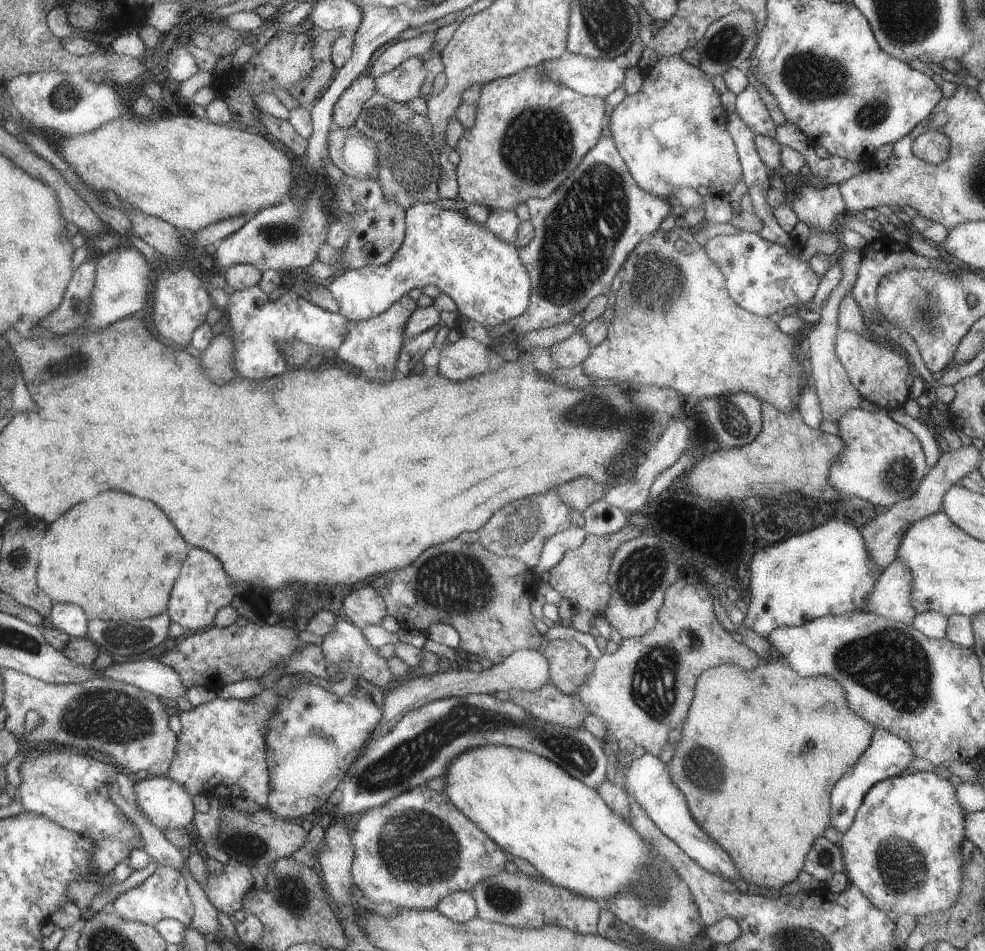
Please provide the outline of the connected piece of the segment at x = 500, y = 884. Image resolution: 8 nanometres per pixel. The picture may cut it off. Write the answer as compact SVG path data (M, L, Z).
M504 870L478 884L470 894L477 904L477 916L485 921L523 929L560 927L581 935L597 934L601 910L597 900L522 872L511 874Z

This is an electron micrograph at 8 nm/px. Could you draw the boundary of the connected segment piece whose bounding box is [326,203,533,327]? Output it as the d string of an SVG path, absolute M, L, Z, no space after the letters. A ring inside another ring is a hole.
M414 203L405 209L405 242L397 255L389 262L375 267L366 265L361 269L346 269L326 283L328 290L339 304L339 313L350 321L365 321L381 315L397 300L408 295L414 288L423 289L436 285L442 293L454 300L461 319L472 319L490 327L508 323L529 308L532 302L532 278L520 257L520 249L490 232L464 212L443 210L438 203Z

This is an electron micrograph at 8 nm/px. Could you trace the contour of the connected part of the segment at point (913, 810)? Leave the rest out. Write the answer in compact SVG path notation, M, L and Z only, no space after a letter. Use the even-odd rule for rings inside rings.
M916 772L915 774L906 773L906 776L898 775L888 777L882 782L876 783L862 799L862 804L856 813L852 826L842 834L838 843L842 851L843 861L847 877L852 885L861 889L869 900L882 909L884 912L894 912L898 915L902 913L912 914L915 917L946 912L958 899L963 881L963 866L966 864L962 857L962 846L966 840L965 833L965 810L960 806L956 791L948 779L938 777L935 773Z

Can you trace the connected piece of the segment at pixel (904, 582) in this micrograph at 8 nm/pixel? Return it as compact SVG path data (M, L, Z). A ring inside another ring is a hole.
M897 558L881 572L863 610L891 621L911 624L918 614L910 600L912 583L911 570L904 561Z

